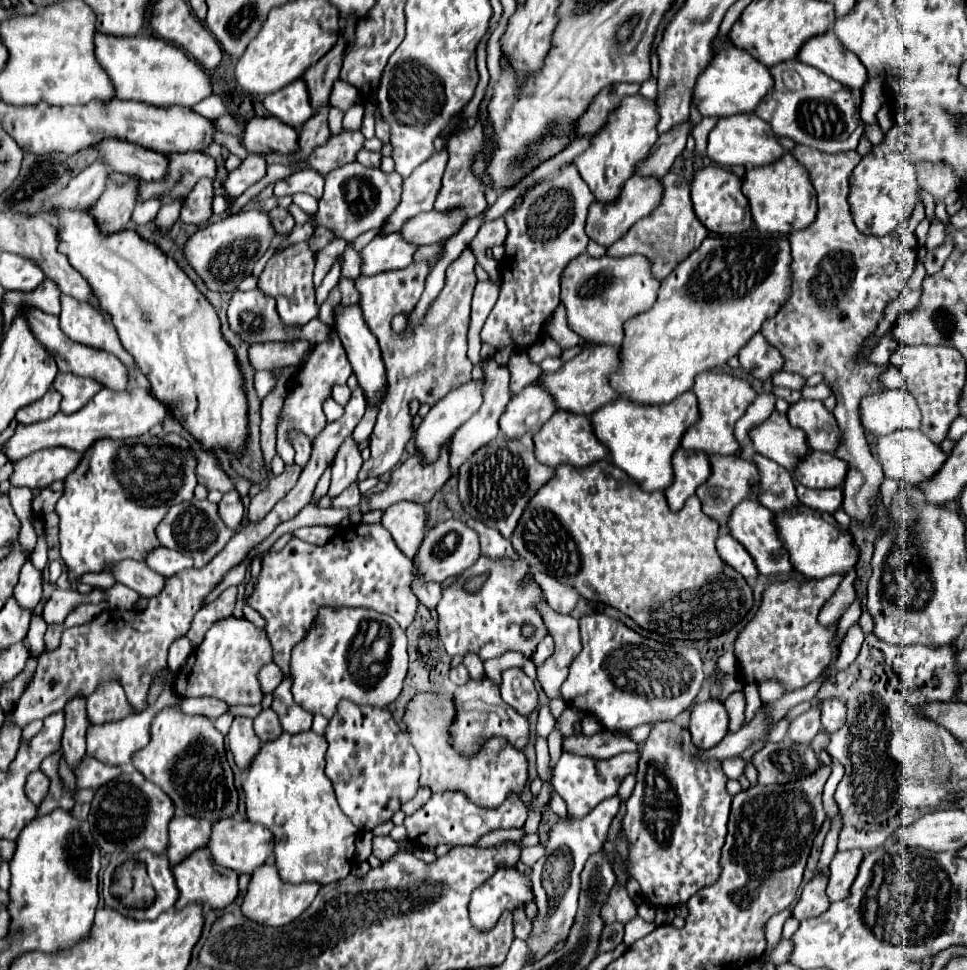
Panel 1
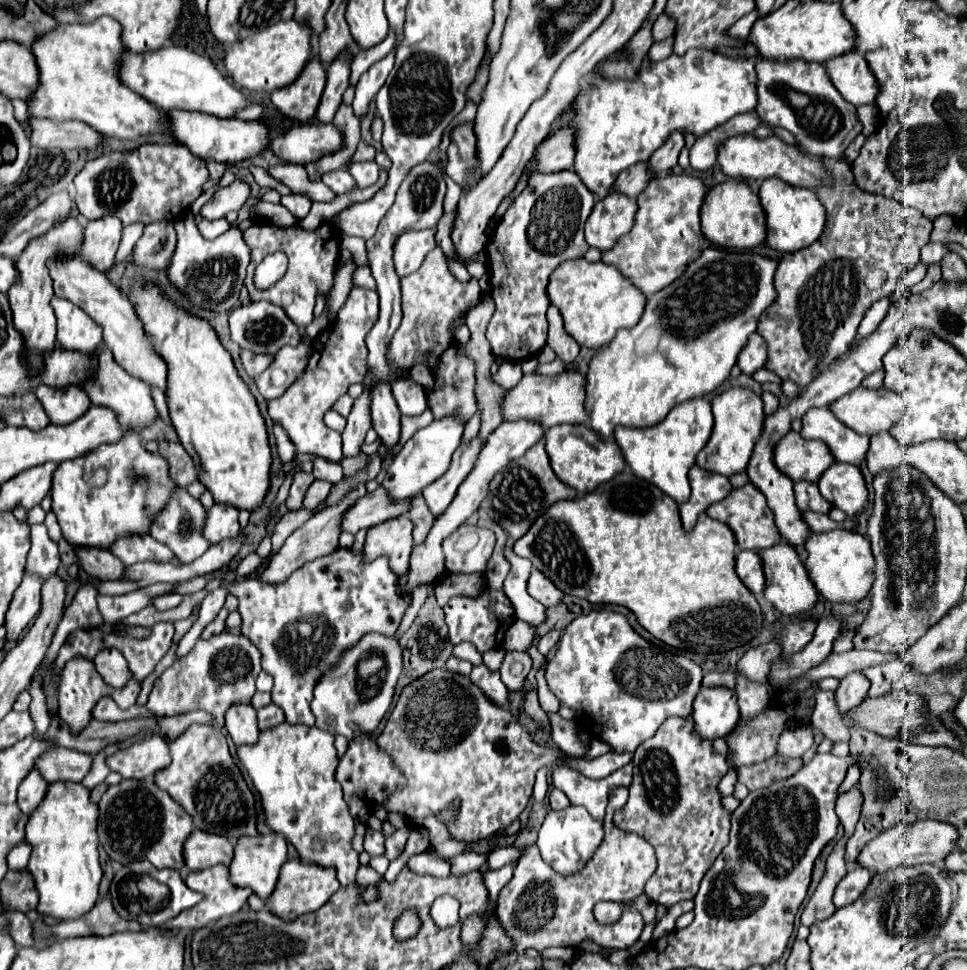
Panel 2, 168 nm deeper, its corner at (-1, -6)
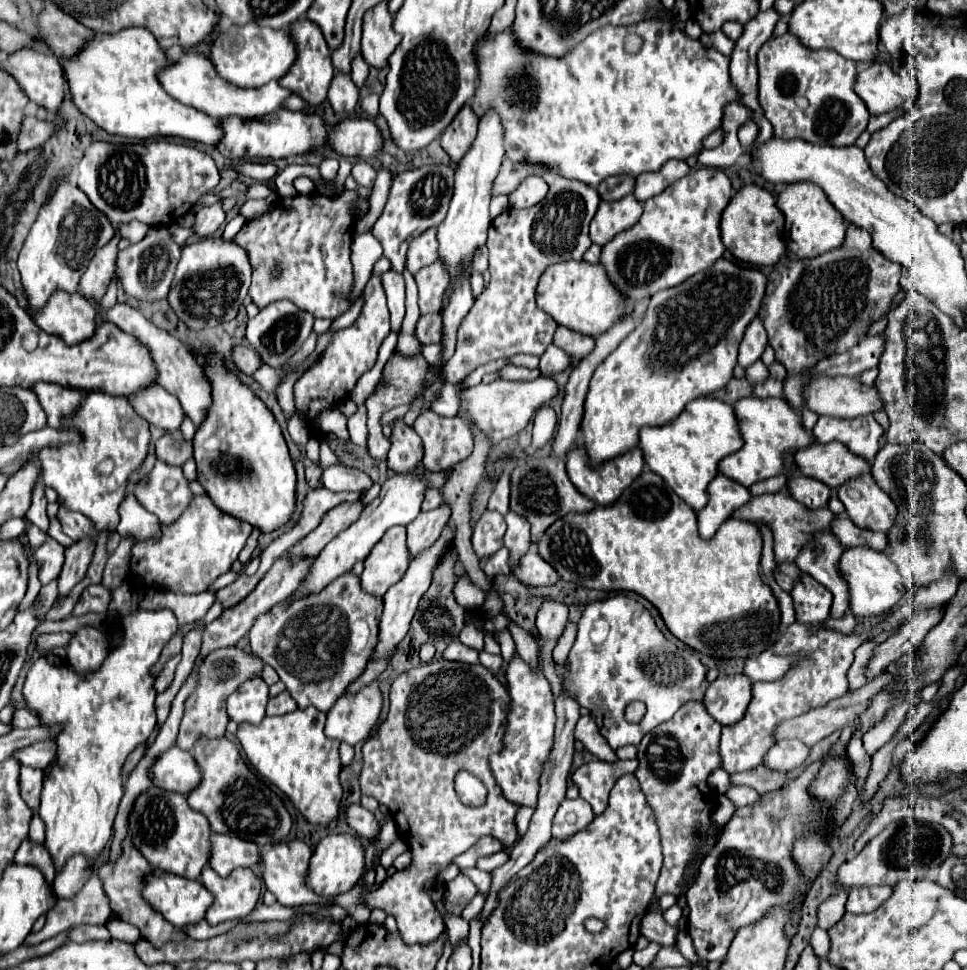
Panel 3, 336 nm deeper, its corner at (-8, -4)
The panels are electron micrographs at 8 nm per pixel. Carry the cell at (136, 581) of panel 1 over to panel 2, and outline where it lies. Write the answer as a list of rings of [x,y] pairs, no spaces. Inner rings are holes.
[[[75,546],[75,554],[83,566],[83,570],[91,578],[103,580],[117,580],[123,576],[123,564],[105,548],[81,548]]]

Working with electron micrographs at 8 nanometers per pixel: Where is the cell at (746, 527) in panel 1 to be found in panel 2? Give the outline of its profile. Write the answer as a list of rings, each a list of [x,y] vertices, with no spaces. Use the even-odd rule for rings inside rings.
[[[779,544],[779,548],[769,548],[767,552],[759,554],[763,556],[763,570],[767,578],[765,598],[775,606],[775,610],[781,612],[783,616],[799,616],[811,612],[819,600],[819,592],[811,582],[801,562],[801,556],[795,552],[795,548],[791,548],[789,544]]]

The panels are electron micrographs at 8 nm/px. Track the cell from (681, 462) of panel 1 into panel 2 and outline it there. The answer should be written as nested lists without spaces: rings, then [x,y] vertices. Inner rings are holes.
[[[693,468],[689,472],[691,480],[691,498],[679,506],[683,528],[691,532],[695,526],[699,514],[703,514],[711,504],[721,502],[731,494],[731,482],[725,476],[719,476],[715,472],[707,472],[703,468]]]

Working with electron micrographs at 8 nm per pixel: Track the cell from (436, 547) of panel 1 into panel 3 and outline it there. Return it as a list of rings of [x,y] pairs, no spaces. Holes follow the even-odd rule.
[[[484,512],[474,526],[472,534],[472,548],[474,554],[482,560],[486,556],[496,554],[502,548],[502,538],[506,532],[504,516],[498,512]]]

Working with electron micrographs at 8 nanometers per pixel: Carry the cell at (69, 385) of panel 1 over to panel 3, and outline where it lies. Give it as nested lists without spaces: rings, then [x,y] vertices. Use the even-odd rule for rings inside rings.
[[[40,382],[32,390],[48,416],[48,426],[58,430],[62,430],[62,418],[66,418],[66,414],[74,414],[74,410],[78,410],[78,402],[86,398],[86,392],[82,390],[64,388],[50,382]]]

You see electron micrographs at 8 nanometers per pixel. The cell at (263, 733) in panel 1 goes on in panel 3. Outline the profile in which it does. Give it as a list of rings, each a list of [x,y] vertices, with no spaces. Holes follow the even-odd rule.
[[[284,690],[282,694],[278,694],[276,698],[270,698],[268,700],[268,708],[266,708],[266,714],[268,716],[282,716],[282,714],[288,714],[288,712],[294,712],[298,706],[296,702],[290,698],[290,694]]]

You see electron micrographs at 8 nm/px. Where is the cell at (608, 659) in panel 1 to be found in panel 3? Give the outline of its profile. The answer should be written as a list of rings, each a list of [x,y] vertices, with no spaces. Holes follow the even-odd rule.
[[[612,596],[608,600],[600,600],[600,602],[588,604],[584,608],[584,614],[578,622],[578,634],[576,634],[574,646],[566,660],[564,690],[566,690],[566,694],[570,694],[570,698],[578,698],[582,708],[590,710],[600,734],[616,750],[616,748],[622,748],[628,744],[638,746],[638,742],[644,738],[644,734],[648,734],[658,724],[670,720],[682,704],[692,702],[692,700],[702,702],[704,678],[706,678],[706,666],[694,654],[690,654],[688,650],[670,642],[656,628],[650,612],[642,604],[638,604],[636,600],[632,600],[628,596]],[[636,700],[646,704],[646,716],[634,724],[634,722],[626,720],[624,710],[630,702],[636,702]]]

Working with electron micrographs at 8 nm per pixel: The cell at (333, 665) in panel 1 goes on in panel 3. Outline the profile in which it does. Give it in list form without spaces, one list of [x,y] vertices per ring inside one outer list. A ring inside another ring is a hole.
[[[372,680],[356,694],[344,692],[326,716],[326,736],[348,744],[358,744],[370,738],[380,722],[382,690],[380,680]]]

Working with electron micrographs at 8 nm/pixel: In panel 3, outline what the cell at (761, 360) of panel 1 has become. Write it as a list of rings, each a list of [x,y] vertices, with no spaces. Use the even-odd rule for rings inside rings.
[[[754,318],[754,322],[748,326],[744,340],[740,344],[740,354],[738,354],[738,364],[748,368],[752,366],[756,360],[760,360],[764,348],[768,346],[768,336],[766,330],[760,322],[760,318]]]

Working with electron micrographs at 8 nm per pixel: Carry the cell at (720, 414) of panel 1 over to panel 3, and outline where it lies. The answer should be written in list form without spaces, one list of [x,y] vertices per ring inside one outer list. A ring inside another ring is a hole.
[[[758,396],[740,398],[734,404],[734,414],[744,444],[740,450],[728,454],[726,458],[722,458],[722,462],[718,462],[718,472],[742,486],[750,486],[764,478],[784,474],[786,472],[782,462],[784,452],[786,450],[796,452],[798,448],[806,448],[814,442],[814,438],[810,438],[802,428],[800,414],[794,408],[790,408],[784,398],[764,398],[764,400]]]

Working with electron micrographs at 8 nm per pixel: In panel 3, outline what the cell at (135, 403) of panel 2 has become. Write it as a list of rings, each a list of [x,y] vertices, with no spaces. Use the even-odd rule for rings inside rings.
[[[158,384],[148,386],[146,390],[138,390],[138,394],[130,394],[128,402],[148,424],[168,432],[178,430],[184,416],[178,398]]]

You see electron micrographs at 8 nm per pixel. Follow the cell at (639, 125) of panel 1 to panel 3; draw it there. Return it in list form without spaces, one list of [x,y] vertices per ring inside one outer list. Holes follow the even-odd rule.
[[[650,20],[650,22],[638,22],[634,26],[602,26],[602,30],[596,30],[594,34],[590,34],[580,46],[576,46],[574,50],[570,50],[570,54],[566,54],[564,58],[548,58],[548,56],[538,56],[538,54],[528,54],[524,50],[518,50],[516,42],[510,36],[510,30],[504,34],[496,34],[492,40],[482,40],[482,44],[478,46],[478,70],[480,70],[480,84],[476,88],[474,100],[472,104],[476,104],[474,112],[478,116],[484,114],[484,110],[488,106],[494,106],[496,112],[502,116],[502,124],[506,128],[506,156],[512,162],[542,162],[548,168],[558,166],[560,174],[564,178],[572,178],[572,180],[582,180],[590,186],[598,186],[606,176],[614,176],[614,174],[630,174],[630,176],[640,176],[642,172],[654,172],[660,170],[660,166],[670,160],[670,158],[688,158],[688,156],[696,156],[702,150],[702,140],[706,136],[710,136],[712,132],[716,132],[722,126],[722,118],[724,118],[724,108],[730,102],[738,102],[738,90],[730,80],[730,72],[728,72],[728,56],[720,54],[714,48],[704,46],[700,40],[690,40],[684,36],[682,30],[678,30],[676,26],[668,24],[668,22],[658,22],[658,20]],[[628,34],[640,36],[642,38],[642,46],[638,52],[628,52],[624,48],[624,40]]]

